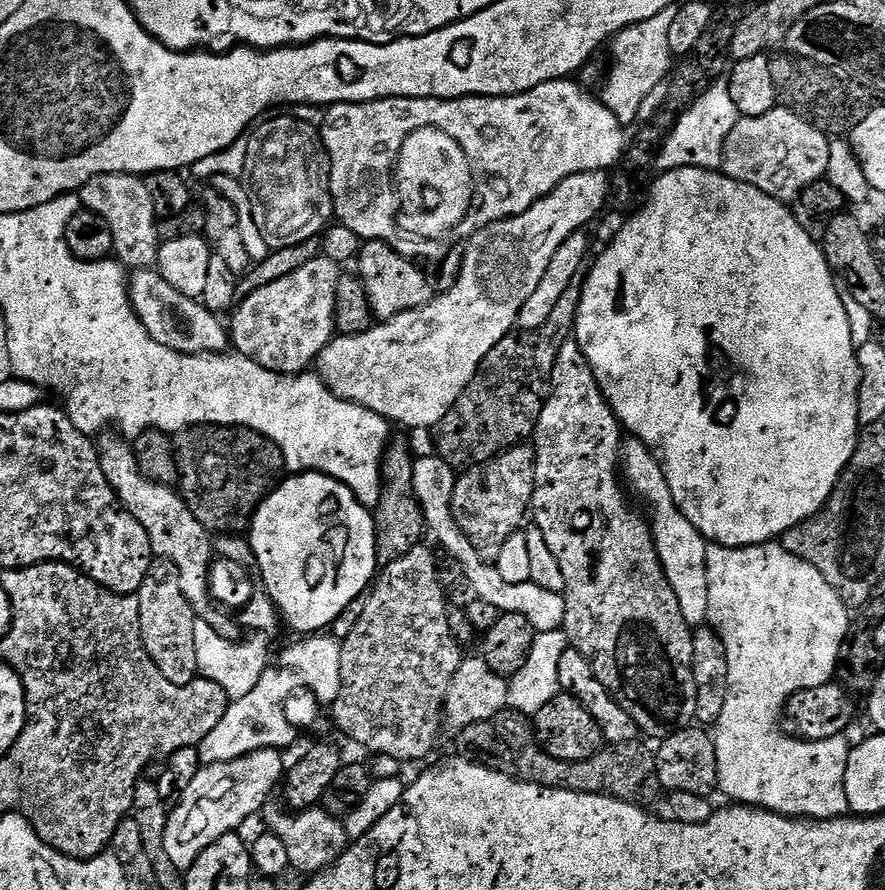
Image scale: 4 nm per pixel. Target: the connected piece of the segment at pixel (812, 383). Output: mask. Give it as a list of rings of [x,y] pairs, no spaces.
[[[675,168],[669,172],[661,172],[653,179],[646,192],[646,199],[635,214],[629,215],[622,226],[621,232],[603,249],[604,253],[596,260],[592,269],[586,272],[582,298],[578,306],[576,331],[574,339],[580,344],[580,349],[586,354],[590,366],[600,383],[604,397],[612,406],[612,412],[625,429],[628,428],[635,439],[640,440],[645,446],[656,453],[662,470],[666,474],[666,482],[670,482],[670,494],[674,494],[674,502],[686,514],[686,518],[696,527],[705,540],[713,544],[721,544],[727,548],[745,548],[755,544],[767,544],[783,536],[786,530],[798,526],[804,520],[809,520],[824,508],[824,503],[832,496],[840,482],[844,467],[852,461],[856,453],[856,441],[859,440],[862,425],[858,418],[858,386],[860,385],[860,367],[856,361],[856,346],[851,341],[850,321],[847,318],[846,308],[842,304],[840,288],[837,277],[834,275],[827,258],[824,257],[823,247],[809,232],[798,226],[795,211],[785,201],[776,200],[770,194],[762,194],[758,186],[750,186],[746,182],[738,182],[733,176],[725,176],[723,171],[711,168]]]

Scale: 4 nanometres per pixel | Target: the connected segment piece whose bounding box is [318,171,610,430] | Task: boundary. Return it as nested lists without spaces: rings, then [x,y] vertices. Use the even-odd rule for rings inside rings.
[[[607,171],[574,174],[563,180],[553,192],[546,194],[546,198],[534,202],[530,210],[478,230],[463,245],[464,261],[460,264],[460,277],[449,292],[441,291],[421,308],[412,308],[390,321],[377,323],[366,334],[337,335],[320,355],[320,379],[338,399],[369,408],[393,425],[405,424],[404,428],[408,430],[414,427],[435,429],[436,424],[446,418],[450,406],[458,402],[462,390],[466,390],[476,376],[482,358],[486,358],[486,354],[490,354],[490,350],[494,350],[494,346],[498,346],[498,342],[502,342],[502,338],[516,328],[518,310],[522,310],[526,298],[530,298],[538,282],[542,282],[542,274],[546,274],[550,258],[558,254],[562,242],[566,242],[570,234],[588,226],[584,224],[591,225],[605,211],[604,199],[607,196],[610,196]]]

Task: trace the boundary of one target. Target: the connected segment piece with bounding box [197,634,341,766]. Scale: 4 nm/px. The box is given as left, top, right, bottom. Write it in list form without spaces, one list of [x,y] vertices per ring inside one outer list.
[[[312,634],[301,640],[304,641],[288,647],[281,654],[276,668],[269,666],[264,669],[262,678],[258,680],[258,684],[250,690],[249,694],[229,703],[221,722],[218,722],[218,725],[210,730],[203,742],[197,745],[201,765],[225,764],[236,761],[248,753],[257,752],[258,749],[285,750],[284,748],[292,745],[298,736],[298,730],[290,726],[290,722],[286,722],[285,703],[297,692],[307,690],[322,704],[331,704],[336,700],[338,690],[341,689],[341,643],[330,634]]]

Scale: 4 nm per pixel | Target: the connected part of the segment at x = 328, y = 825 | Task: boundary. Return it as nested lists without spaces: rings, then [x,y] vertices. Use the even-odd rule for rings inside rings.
[[[274,802],[266,803],[262,809],[262,817],[264,816],[265,822],[268,823],[267,831],[282,838],[282,846],[286,846],[286,855],[290,857],[291,867],[305,874],[319,874],[334,862],[338,862],[338,858],[350,843],[343,819],[337,818],[320,806],[293,812],[285,810],[280,804],[279,806]]]

